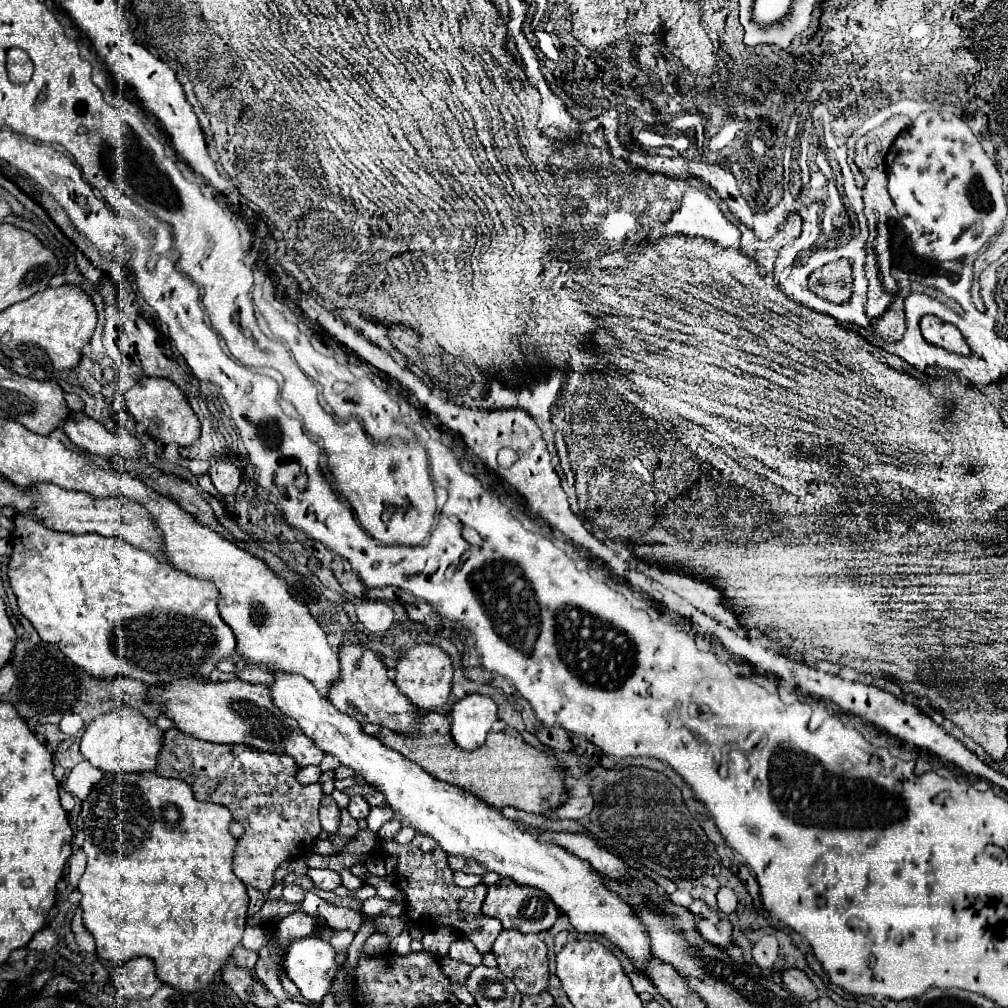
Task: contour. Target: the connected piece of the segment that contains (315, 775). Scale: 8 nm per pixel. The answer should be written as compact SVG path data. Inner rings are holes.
M304 766L304 768L298 770L296 780L298 780L300 784L314 784L314 782L318 782L320 774L322 774L322 770L320 770L318 766Z

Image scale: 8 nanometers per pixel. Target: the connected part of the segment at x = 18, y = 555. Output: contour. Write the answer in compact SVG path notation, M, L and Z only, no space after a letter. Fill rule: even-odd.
M16 516L14 518L14 532L12 532L12 554L10 554L10 564L8 564L8 580L10 586L18 598L18 606L20 612L34 624L36 632L40 634L40 638L44 642L52 642L56 644L76 666L84 668L90 676L94 678L108 678L108 676L118 676L118 674L126 674L130 678L142 680L144 684L162 684L174 678L188 678L188 676L204 676L208 678L210 672L216 668L216 664L224 658L234 654L236 650L236 638L234 632L230 630L230 626L220 618L218 612L218 598L220 592L218 588L208 582L208 580L200 580L194 578L186 572L180 572L176 568L172 568L168 562L158 562L152 554L134 548L132 544L120 540L120 538L106 538L100 534L64 534L64 532L56 532L46 528L44 524L32 520L30 516Z

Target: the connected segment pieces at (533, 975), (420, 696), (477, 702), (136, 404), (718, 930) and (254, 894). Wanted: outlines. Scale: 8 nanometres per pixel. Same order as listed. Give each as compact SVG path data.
M514 928L512 930L502 930L500 936L494 942L492 954L496 956L500 972L506 974L522 994L540 994L540 992L546 990L546 986L548 986L548 948L546 948L544 940L538 934L522 934L518 930L514 930Z
M416 644L402 652L398 664L396 664L396 674L394 674L394 684L402 694L410 698L410 702L420 708L420 710L436 710L448 702L450 690L452 690L452 664L448 654L434 646L434 644Z
M466 694L450 710L450 734L464 750L474 750L484 744L486 734L496 722L496 704L484 694Z
M142 376L126 394L126 410L132 414L132 418L140 424L144 424L146 432L164 444L174 442L178 446L192 446L200 438L200 420L196 418L194 410L188 404L188 398L184 392L166 378L150 378Z
M720 918L718 922L696 920L696 930L700 932L700 936L704 936L704 940L720 948L726 948L732 940L732 924L726 918Z
M248 888L248 896L250 896L250 908L248 908L248 916L254 916L260 908L262 908L262 904L264 904L264 894L260 892L260 890L256 890L256 888Z

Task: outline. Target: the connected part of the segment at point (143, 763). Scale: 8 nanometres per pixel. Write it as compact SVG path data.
M120 708L108 714L98 716L84 732L80 752L82 756L102 772L116 772L116 774L146 774L154 772L156 760L162 748L164 730L156 724L150 724L142 714L132 708Z

